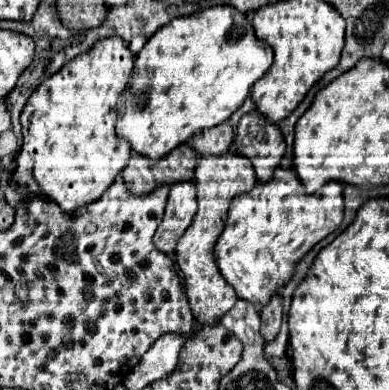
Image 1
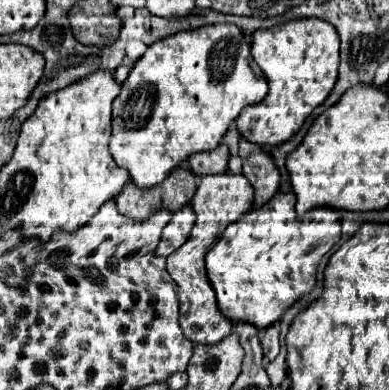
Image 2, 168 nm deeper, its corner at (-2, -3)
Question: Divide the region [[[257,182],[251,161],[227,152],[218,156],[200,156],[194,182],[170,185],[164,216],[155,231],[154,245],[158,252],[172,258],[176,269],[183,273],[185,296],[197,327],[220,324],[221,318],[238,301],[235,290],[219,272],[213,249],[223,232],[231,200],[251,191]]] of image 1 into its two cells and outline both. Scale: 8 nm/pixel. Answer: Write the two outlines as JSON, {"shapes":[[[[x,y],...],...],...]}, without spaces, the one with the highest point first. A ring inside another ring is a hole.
{"shapes":[[[[227,152],[218,156],[200,156],[198,160],[194,177],[198,211],[189,228],[179,239],[173,259],[176,269],[183,273],[185,296],[197,327],[220,324],[221,318],[238,301],[235,290],[219,272],[213,249],[223,232],[231,200],[243,192],[251,191],[257,182],[251,161],[242,155]]],[[[194,182],[170,185],[164,216],[154,235],[156,250],[174,259],[175,247],[193,222],[197,211],[198,203]]]]}

